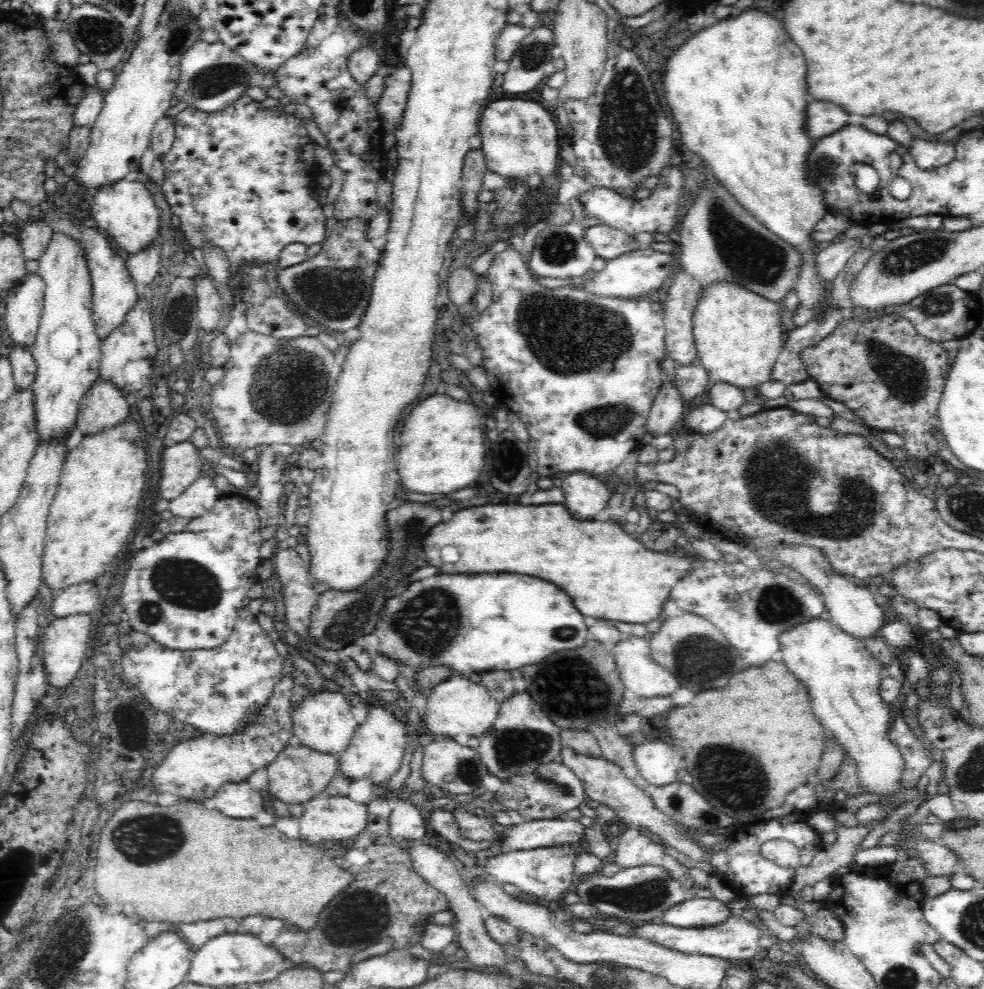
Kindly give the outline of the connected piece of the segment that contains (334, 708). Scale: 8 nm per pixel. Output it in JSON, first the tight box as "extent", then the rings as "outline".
{"extent":[293,690,359,755],"outline":[[[340,690],[310,695],[293,711],[293,735],[308,748],[331,755],[340,754],[349,747],[359,725],[352,715],[351,708],[352,699]]]}

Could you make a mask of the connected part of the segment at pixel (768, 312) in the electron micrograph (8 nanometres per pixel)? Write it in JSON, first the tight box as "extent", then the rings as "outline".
{"extent":[692,284,782,396],"outline":[[[714,284],[700,292],[692,317],[693,337],[697,348],[698,363],[711,372],[717,381],[734,385],[744,394],[753,396],[763,382],[771,379],[774,365],[782,350],[782,323],[780,306],[758,293],[750,292],[736,284]]]}

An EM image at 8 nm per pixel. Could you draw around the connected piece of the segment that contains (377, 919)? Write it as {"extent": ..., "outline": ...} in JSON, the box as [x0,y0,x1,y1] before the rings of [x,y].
{"extent":[272,798,449,973],"outline":[[[386,798],[386,816],[372,816],[372,802],[367,804],[366,828],[350,839],[343,854],[340,867],[352,873],[352,882],[342,888],[334,900],[318,915],[318,924],[312,936],[302,936],[298,928],[290,928],[291,923],[280,930],[272,947],[278,955],[290,960],[294,966],[310,964],[320,973],[339,970],[348,973],[351,960],[360,950],[384,940],[394,938],[394,948],[408,948],[421,942],[421,936],[434,912],[449,909],[449,903],[442,891],[428,884],[414,868],[409,849],[390,839],[388,820],[391,809]]]}

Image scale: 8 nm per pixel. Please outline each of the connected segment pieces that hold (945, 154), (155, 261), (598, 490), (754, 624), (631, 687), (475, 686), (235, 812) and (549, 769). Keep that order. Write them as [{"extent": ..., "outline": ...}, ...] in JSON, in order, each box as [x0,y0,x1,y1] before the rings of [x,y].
[{"extent":[910,138,955,170],"outline":[[[914,138],[910,155],[920,169],[932,170],[948,164],[954,158],[955,139],[952,142],[928,142]]]},{"extent":[124,243,160,291],"outline":[[[154,243],[142,252],[129,256],[128,259],[125,259],[124,265],[126,265],[126,271],[130,273],[130,277],[132,277],[134,286],[138,288],[138,291],[146,288],[158,276],[160,244]]]},{"extent":[562,472,611,521],"outline":[[[573,472],[562,482],[564,506],[575,520],[588,521],[607,508],[611,493],[600,480]]]},{"extent":[670,558,825,666],"outline":[[[698,558],[694,568],[690,568],[686,574],[682,580],[678,580],[678,584],[674,584],[674,588],[670,588],[670,598],[674,600],[680,610],[697,614],[716,626],[726,640],[738,649],[747,666],[766,664],[774,652],[780,650],[778,639],[776,639],[780,632],[818,619],[822,611],[825,610],[821,593],[811,584],[798,583],[798,581],[773,570],[752,569],[739,561],[731,563],[723,559],[714,561]]]},{"extent":[614,638,680,698],"outline":[[[626,638],[616,643],[614,655],[618,673],[632,698],[671,696],[680,688],[678,679],[650,656],[646,638]]]},{"extent":[425,675,499,738],"outline":[[[451,675],[437,684],[428,695],[425,729],[428,736],[441,734],[444,738],[452,738],[458,734],[479,737],[492,728],[499,713],[499,704],[490,697],[490,693],[479,682],[472,682],[460,675]]]},{"extent":[211,782,262,819],"outline":[[[248,782],[236,784],[224,784],[216,790],[211,800],[211,805],[218,809],[223,815],[233,819],[254,819],[262,809],[262,794],[249,786]]]},{"extent":[492,761,586,821],"outline":[[[552,761],[541,764],[536,772],[523,775],[512,775],[492,796],[493,801],[500,803],[501,809],[507,812],[518,812],[521,821],[534,821],[542,819],[557,819],[560,814],[576,808],[586,801],[585,792],[581,780],[562,762],[558,764]]]}]

